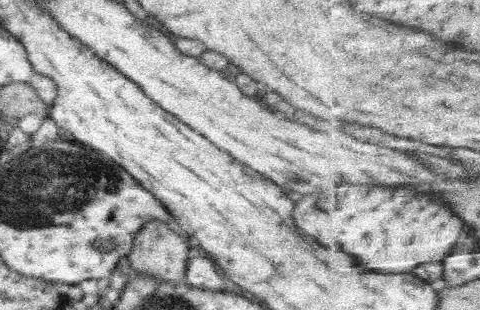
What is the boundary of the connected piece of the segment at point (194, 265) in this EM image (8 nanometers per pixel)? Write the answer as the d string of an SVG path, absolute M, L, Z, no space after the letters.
M207 255L188 259L183 281L203 290L223 290L232 282L227 280Z

